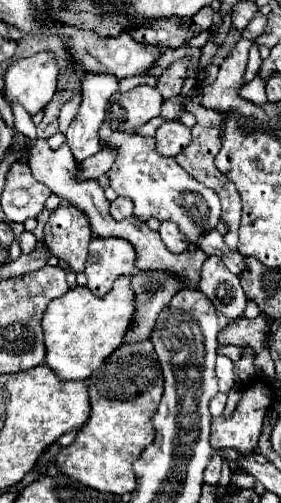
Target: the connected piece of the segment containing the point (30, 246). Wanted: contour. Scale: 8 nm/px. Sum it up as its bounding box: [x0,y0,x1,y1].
[20,231,36,253]

